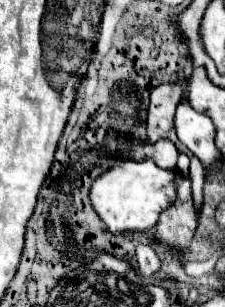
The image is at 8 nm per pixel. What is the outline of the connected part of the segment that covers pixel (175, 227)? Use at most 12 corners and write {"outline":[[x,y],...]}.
{"outline":[[178,174],[178,198],[160,214],[156,232],[186,248],[198,216],[190,180]]}

